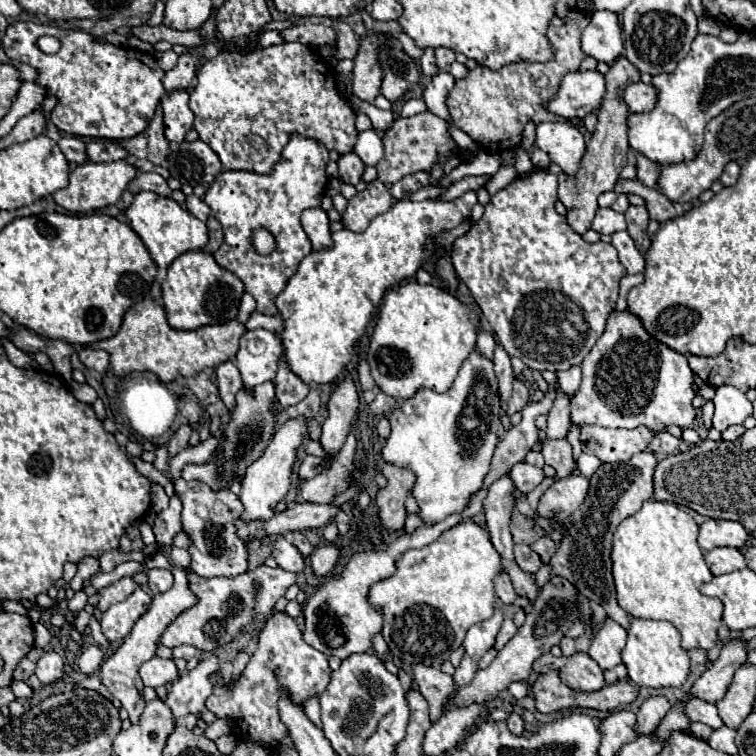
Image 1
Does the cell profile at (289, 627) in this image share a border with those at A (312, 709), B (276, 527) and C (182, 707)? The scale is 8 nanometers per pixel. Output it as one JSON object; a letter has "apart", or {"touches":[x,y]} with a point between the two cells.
{"A":{"touches":[308,697]},"B":"apart","C":{"touches":[210,695]}}

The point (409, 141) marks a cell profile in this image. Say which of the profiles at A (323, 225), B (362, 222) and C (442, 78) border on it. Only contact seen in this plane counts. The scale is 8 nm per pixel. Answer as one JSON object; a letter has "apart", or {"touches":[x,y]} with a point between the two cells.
{"A":"apart","B":{"touches":[382,182]},"C":{"touches":[439,117]}}

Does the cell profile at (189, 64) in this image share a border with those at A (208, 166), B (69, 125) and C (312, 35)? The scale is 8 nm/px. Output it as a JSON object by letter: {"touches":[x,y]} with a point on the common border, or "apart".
{"A":"apart","B":{"touches":[162,83]},"C":"apart"}

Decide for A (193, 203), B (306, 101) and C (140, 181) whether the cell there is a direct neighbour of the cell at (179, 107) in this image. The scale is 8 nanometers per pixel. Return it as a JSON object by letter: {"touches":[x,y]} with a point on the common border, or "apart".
{"A":"apart","B":{"touches":[190,109]},"C":"apart"}

